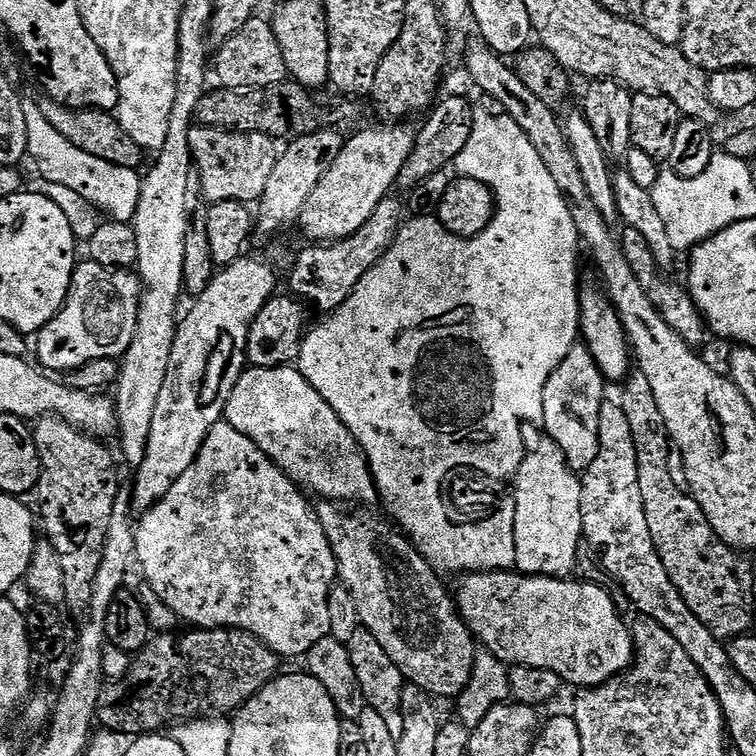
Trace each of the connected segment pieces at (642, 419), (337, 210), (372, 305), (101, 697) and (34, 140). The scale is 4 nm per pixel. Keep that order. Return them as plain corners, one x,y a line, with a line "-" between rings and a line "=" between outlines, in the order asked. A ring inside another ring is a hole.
636,370
623,381
622,387
624,387
624,393
618,397
618,403
626,414
626,419
630,422
630,430
634,434
638,454
638,486
642,490
646,526
650,526
650,538
654,538
658,558
662,558
662,566
666,566
666,574
670,582
674,582
678,594
682,594
686,606
695,614
698,622
702,622
702,626
709,628
721,642
727,642
734,636
743,636
751,629
748,627
752,624
752,604
748,601
748,584
744,581
748,572
740,565
740,560
736,557
739,556
737,549
723,544
716,537
706,514
702,514
698,502
681,487
678,480
678,485
676,485
671,472
672,464
668,461
670,441
666,422
663,421
649,379
644,377
641,371
=
392,122
389,128
368,128
357,136
348,136
344,149
334,158
330,170
322,174
322,182
314,186
314,194
306,198
298,221
309,241
331,242
346,239
355,234
374,214
375,208
395,189
396,179
403,164
415,146
415,131
403,128
400,122
=
483,110
477,111
473,120
473,128
471,130
470,138
468,143
461,150
460,154
456,156
452,163
453,169
457,169
459,175
462,175
465,179
478,180
490,188
493,192
493,196
496,200
496,215
492,217
490,226
486,226
486,230
482,230
482,234
477,236
469,236
467,238
462,236
455,236
450,234
441,226
439,219
432,218
432,220
412,220
403,225
396,236
396,240
392,245
389,246
389,250
373,267
368,273
361,279
356,286
354,286
353,292
344,302
342,302
340,308
337,310
327,313
323,317
325,319
317,326
316,329
309,331
305,335
303,342
300,343
300,358
298,361
298,367
300,373
306,378
306,382
310,382
310,386
314,386
314,390
318,390
318,394
322,394
322,398
326,398
326,402
330,402
332,409
336,411
338,416
342,418
342,422
350,430
350,434
354,434
354,438
360,444
360,448
364,451
364,457
368,460
368,465
372,471
372,477
376,480
376,489
379,495
382,497
383,503
396,504
396,488
392,488
392,484
396,484
396,476
404,476
404,472
416,472
416,476
420,476
420,472
424,472
424,476
440,476
436,484
428,484
426,488
412,488
412,494
406,492
406,500
398,502
402,506
398,506
398,510
394,510
390,513
391,519
395,521
397,525
406,533
409,540
412,541
416,549
424,555
425,560
437,570
443,570
445,568
448,572
460,572
459,574
467,574
469,572
491,572
499,570
512,570
516,567
516,551
514,550
514,510
516,509
516,490
514,487
514,481
516,479
516,471
520,469
520,463
524,461
524,453
526,451
524,446
524,429
526,427
526,421
524,419
527,416
536,416
536,418
543,417
544,411
542,410
542,398
544,397
544,391
546,390
546,382
550,378
550,374
554,374
554,370
562,362
562,358
566,358
566,354
570,354
570,350
576,343
578,343
578,337
580,336
580,281
582,279
581,273
576,273
576,255
582,252
582,239
574,224
574,218
571,217
571,210
568,208
567,196
565,196
560,188
558,188
558,182
551,173
548,171
548,167
545,162
540,159
536,148
532,146
530,138
528,138
526,132
516,124
506,113
499,113
497,115
490,114
=
241,628
188,630
181,640
176,636
160,636
157,640
155,637
149,639
133,660
136,661
133,662
132,669
121,680
116,680
113,684
101,683
96,702
95,719
99,727
115,732
121,738
156,734
167,729
173,722
228,714
224,712
235,714
252,696
257,696
270,681
276,679
282,664
281,657
271,652
258,637
251,636
=
22,99
22,110
26,114
28,156
36,163
44,182
74,190
74,194
89,200
108,220
135,221
142,179
137,169
114,166
102,158
96,158
84,150
70,146
66,138
58,134
42,116
42,110
37,107
35,99

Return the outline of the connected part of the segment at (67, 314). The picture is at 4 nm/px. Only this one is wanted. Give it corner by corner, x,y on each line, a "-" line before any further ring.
91,258
85,259
85,264
84,261
77,263
60,312
43,330
35,333
34,354
36,350
39,367
52,374
63,374
98,358
123,357
138,326
141,295
142,281
135,271
104,268

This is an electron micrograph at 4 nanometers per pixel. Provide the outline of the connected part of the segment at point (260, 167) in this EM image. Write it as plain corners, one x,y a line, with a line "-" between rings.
193,126
188,131
188,141
198,180
200,176
199,191
205,201
212,204
223,200
259,201
270,179
270,170
276,165
277,141
257,132
224,132
203,126

